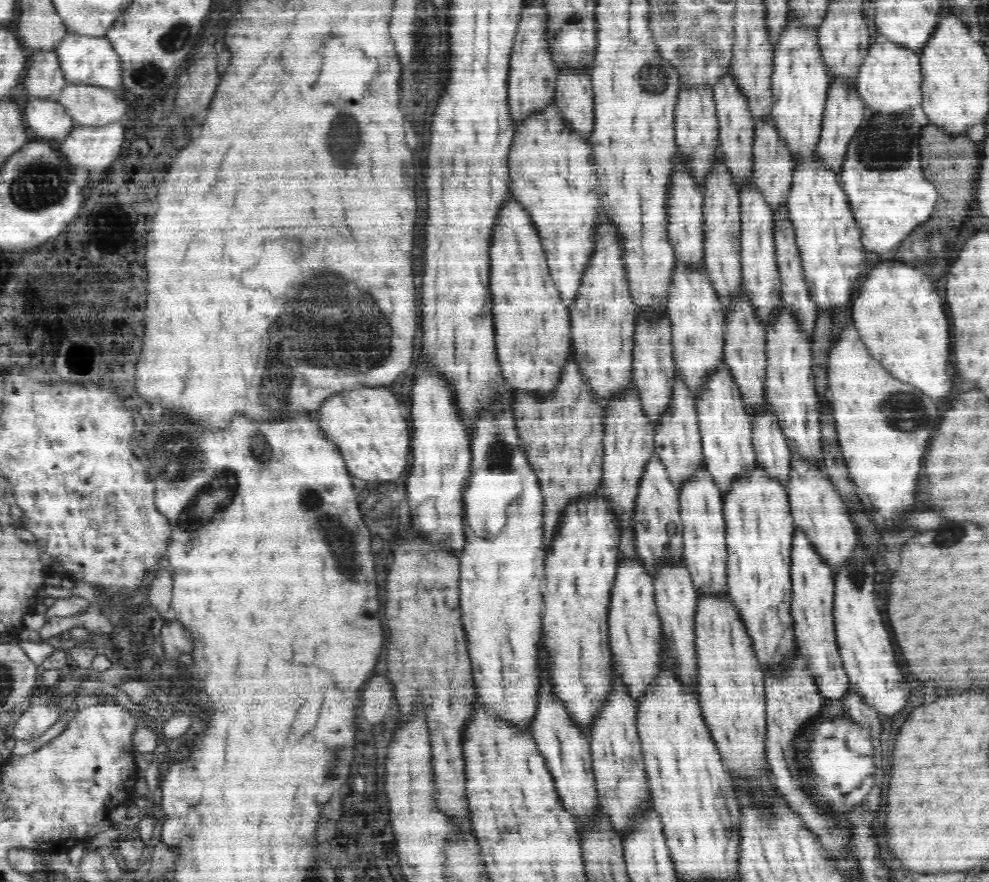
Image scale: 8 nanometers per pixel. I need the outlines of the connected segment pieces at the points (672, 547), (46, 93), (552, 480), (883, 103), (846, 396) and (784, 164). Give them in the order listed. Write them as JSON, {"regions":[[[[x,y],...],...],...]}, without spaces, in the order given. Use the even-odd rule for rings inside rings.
{"regions":[[[[652,456],[648,460],[644,476],[640,482],[640,492],[636,498],[637,514],[634,518],[637,554],[642,559],[646,571],[654,579],[662,566],[678,566],[684,559],[684,528],[681,518],[680,492],[667,478],[666,467],[660,457]]],[[[55,49],[34,54],[30,58],[28,73],[24,80],[26,90],[42,99],[55,98],[68,83],[64,78],[62,67],[59,66]]],[[[573,350],[561,368],[558,386],[549,395],[540,397],[516,389],[512,402],[519,448],[526,454],[543,494],[543,548],[548,549],[556,538],[557,528],[562,524],[563,508],[574,499],[588,496],[602,486],[605,411],[595,404],[586,382],[583,382]]],[[[879,40],[872,44],[866,56],[865,63],[861,71],[858,71],[856,90],[859,98],[863,103],[867,104],[874,112],[902,112],[902,110],[916,109],[921,105],[923,74],[921,72],[921,58],[919,52],[914,52],[912,49],[905,48],[902,45],[896,45],[894,42]]],[[[854,326],[842,330],[834,343],[827,366],[830,407],[842,458],[852,480],[860,486],[878,514],[900,516],[914,504],[916,482],[928,436],[936,430],[936,404],[918,388],[896,380],[868,354]]],[[[772,118],[768,122],[755,124],[754,132],[754,176],[752,181],[754,186],[758,187],[758,191],[762,192],[762,196],[766,199],[766,204],[770,207],[771,212],[778,212],[782,206],[785,206],[786,200],[788,200],[790,189],[793,186],[793,174],[796,166],[791,158],[791,154],[787,152],[785,144],[783,144],[782,138],[779,138]]]]}

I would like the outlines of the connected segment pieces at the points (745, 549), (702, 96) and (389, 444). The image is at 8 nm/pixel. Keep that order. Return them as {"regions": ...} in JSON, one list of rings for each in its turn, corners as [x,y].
{"regions":[[[[758,466],[726,494],[723,513],[728,551],[726,596],[746,627],[755,658],[765,674],[788,672],[798,650],[791,615],[791,550],[795,524],[787,490]]],[[[680,85],[675,114],[675,141],[679,160],[686,166],[699,192],[706,192],[706,178],[715,171],[716,152],[719,150],[719,120],[713,100],[713,91],[709,86],[702,88],[683,88]]],[[[358,388],[358,390],[348,390],[330,396],[320,412],[318,420],[322,420],[322,431],[330,432],[338,444],[342,444],[342,456],[346,456],[346,466],[350,468],[350,474],[362,480],[396,480],[408,466],[408,456],[410,456],[410,430],[408,430],[408,420],[402,416],[402,408],[396,400],[396,396],[388,388]]]]}

